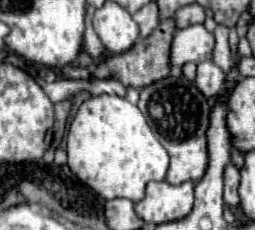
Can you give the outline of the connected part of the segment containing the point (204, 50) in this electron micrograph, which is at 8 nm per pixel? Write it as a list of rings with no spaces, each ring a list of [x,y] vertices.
[[[192,24],[176,32],[172,40],[172,66],[180,68],[186,62],[200,62],[214,50],[214,34],[202,24]]]

